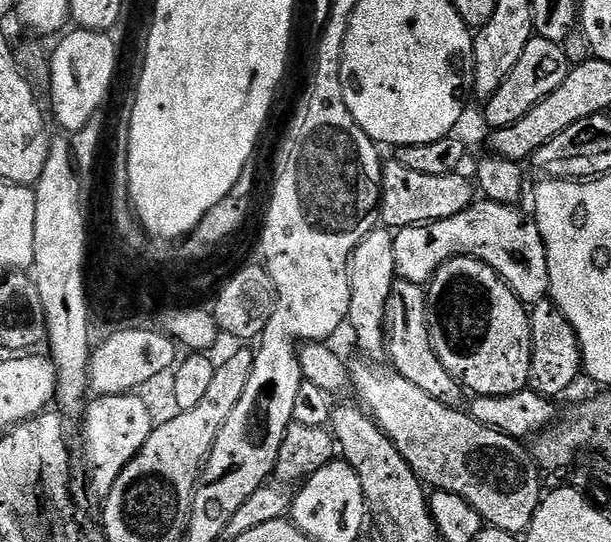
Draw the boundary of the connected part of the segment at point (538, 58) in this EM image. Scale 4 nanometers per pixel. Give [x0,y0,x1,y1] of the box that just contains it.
[485,36,573,131]

